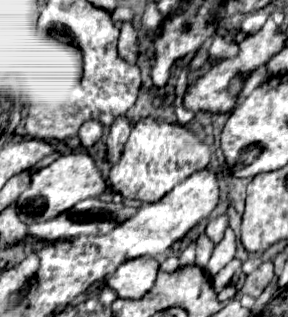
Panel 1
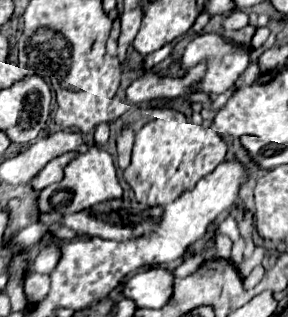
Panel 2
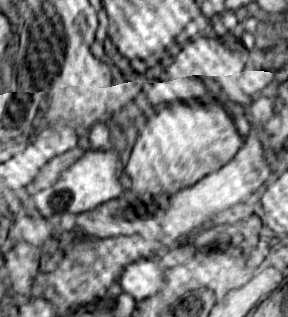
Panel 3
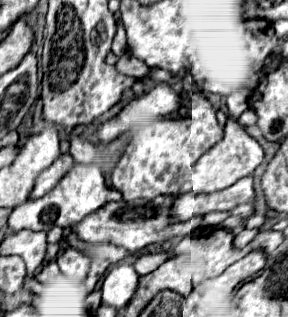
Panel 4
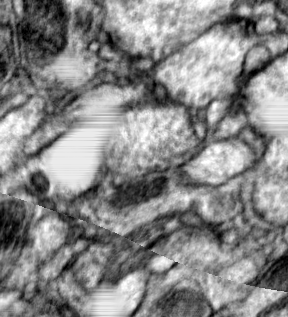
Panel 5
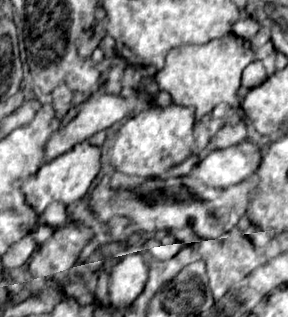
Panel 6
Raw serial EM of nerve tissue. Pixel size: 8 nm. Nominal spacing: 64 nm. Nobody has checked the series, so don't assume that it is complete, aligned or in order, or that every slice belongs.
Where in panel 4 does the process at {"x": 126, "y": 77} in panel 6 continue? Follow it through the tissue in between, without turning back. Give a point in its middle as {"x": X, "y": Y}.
{"x": 79, "y": 30}

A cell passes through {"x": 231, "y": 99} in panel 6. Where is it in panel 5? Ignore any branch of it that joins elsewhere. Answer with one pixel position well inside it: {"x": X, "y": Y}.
{"x": 212, "y": 64}

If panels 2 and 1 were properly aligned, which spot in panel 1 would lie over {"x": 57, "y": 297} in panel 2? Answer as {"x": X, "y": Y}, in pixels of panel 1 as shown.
{"x": 50, "y": 292}

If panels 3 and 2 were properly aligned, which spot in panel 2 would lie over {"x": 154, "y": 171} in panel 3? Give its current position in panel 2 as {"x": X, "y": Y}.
{"x": 157, "y": 173}

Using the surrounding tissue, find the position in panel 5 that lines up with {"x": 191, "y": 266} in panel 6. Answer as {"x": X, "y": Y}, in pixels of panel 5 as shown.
{"x": 191, "y": 275}

